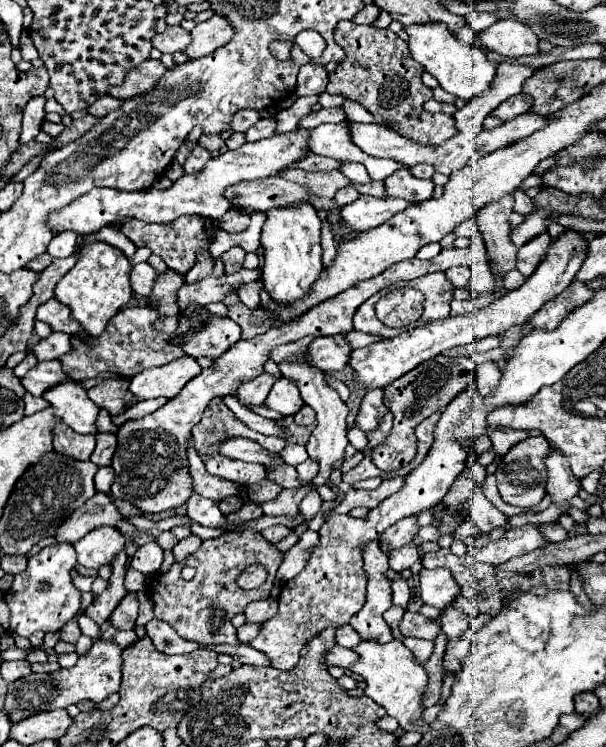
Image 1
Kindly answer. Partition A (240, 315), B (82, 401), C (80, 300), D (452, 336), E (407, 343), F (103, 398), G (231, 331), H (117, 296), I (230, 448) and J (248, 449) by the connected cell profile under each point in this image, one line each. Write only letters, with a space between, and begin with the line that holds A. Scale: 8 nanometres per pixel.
A
B
C H
D E
F
G
I J

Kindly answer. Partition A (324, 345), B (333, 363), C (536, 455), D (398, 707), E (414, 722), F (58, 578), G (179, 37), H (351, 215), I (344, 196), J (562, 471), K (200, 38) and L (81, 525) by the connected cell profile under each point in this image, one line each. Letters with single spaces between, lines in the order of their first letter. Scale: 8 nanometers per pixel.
A B
C
D E
F
G
H
I
J
K
L

